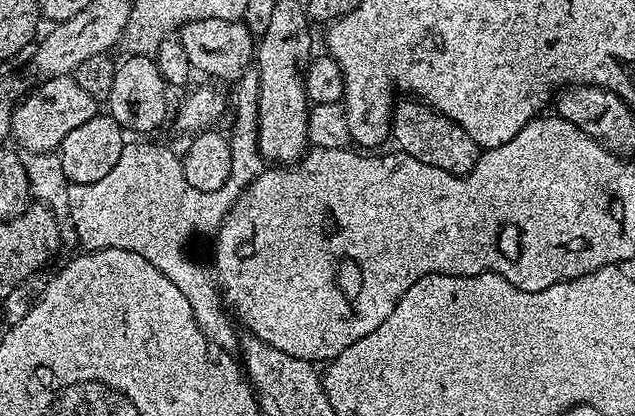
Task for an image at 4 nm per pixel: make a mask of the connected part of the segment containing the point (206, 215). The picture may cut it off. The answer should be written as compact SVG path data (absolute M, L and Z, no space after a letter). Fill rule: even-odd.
M251 66L237 79L232 94L234 118L227 140L230 146L230 173L226 184L213 192L193 188L184 175L181 157L166 146L150 140L127 141L120 159L107 176L94 184L70 183L68 188L69 223L72 224L85 251L122 248L143 256L172 284L179 288L191 305L200 332L211 347L222 352L235 351L240 344L238 332L232 328L225 310L217 277L192 258L186 258L186 244L193 234L211 235L235 200L266 168L259 150L260 78L257 67Z

